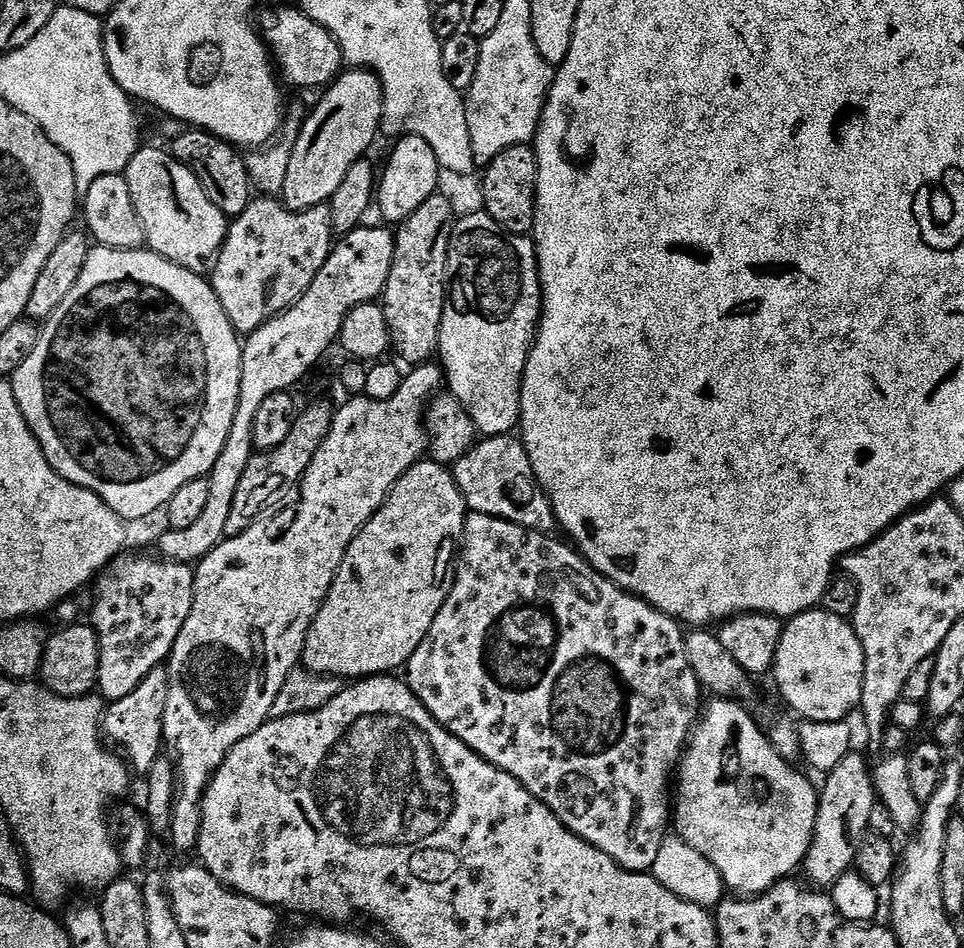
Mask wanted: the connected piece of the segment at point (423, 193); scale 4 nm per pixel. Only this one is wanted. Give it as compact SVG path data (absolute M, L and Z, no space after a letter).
M404 134L393 144L396 145L388 156L388 165L382 168L378 176L374 204L377 209L380 207L380 216L384 219L381 221L398 226L410 218L410 214L414 214L426 198L437 195L439 188L436 187L440 184L442 169L438 158L434 158L434 150L430 150L430 145L420 136Z

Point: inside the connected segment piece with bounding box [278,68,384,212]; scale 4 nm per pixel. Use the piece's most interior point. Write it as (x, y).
(340, 131)

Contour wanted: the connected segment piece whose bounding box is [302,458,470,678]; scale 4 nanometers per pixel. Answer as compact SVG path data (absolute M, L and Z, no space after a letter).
M424 458L406 470L390 490L384 505L366 522L354 542L350 542L328 597L320 605L308 631L303 667L319 676L337 678L383 676L395 673L395 668L403 669L414 650L418 650L422 638L426 638L430 626L434 626L434 618L438 618L438 610L446 602L469 511L455 475L445 465Z

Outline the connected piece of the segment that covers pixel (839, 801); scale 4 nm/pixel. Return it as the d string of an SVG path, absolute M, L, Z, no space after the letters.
M853 750L823 777L824 788L819 789L820 805L816 815L810 850L804 856L802 872L809 876L817 889L828 890L838 882L856 862L856 843L869 831L870 810L878 803L876 786L872 782L873 769Z

